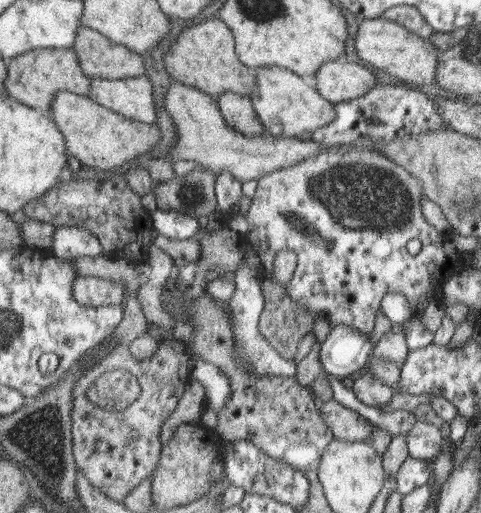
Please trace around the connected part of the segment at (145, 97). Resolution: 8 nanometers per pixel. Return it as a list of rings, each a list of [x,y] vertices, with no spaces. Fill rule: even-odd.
[[[146,75],[117,80],[90,78],[87,96],[127,118],[156,123],[152,84]]]

